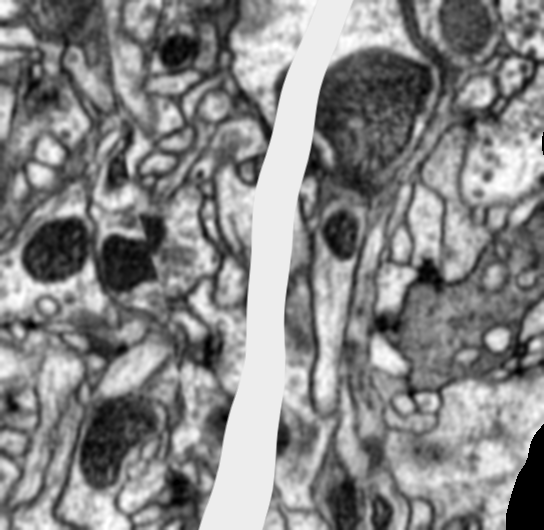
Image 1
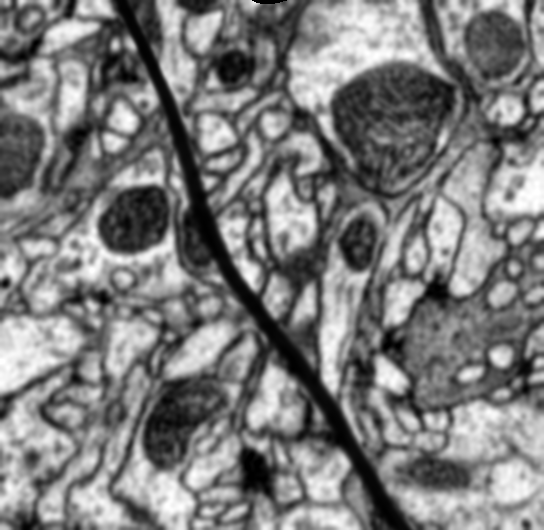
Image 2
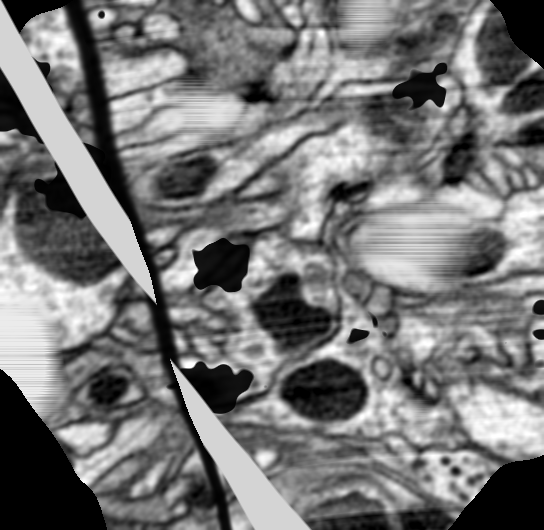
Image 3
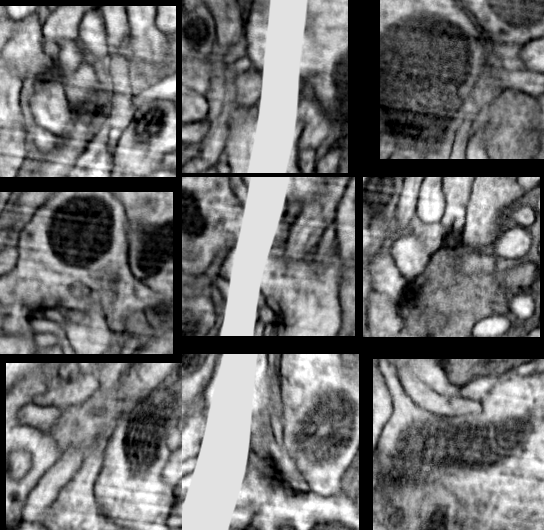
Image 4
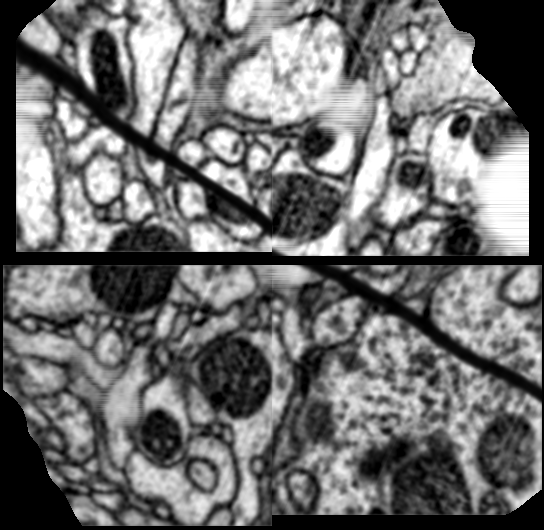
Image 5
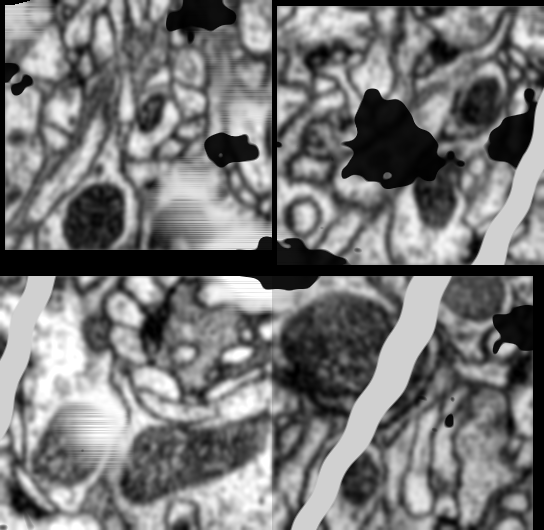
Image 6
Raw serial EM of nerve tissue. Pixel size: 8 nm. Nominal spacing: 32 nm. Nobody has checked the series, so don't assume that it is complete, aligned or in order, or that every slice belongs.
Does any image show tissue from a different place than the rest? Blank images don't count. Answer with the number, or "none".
5

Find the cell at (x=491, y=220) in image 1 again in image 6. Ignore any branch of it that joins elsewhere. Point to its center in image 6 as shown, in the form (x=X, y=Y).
(x=527, y=454)

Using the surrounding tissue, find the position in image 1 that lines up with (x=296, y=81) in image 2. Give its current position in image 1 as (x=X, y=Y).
(x=240, y=63)

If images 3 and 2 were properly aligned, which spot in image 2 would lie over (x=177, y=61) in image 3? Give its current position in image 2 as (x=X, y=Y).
(x=462, y=288)

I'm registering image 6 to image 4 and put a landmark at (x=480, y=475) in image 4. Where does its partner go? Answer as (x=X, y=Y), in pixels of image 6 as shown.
(x=220, y=480)

